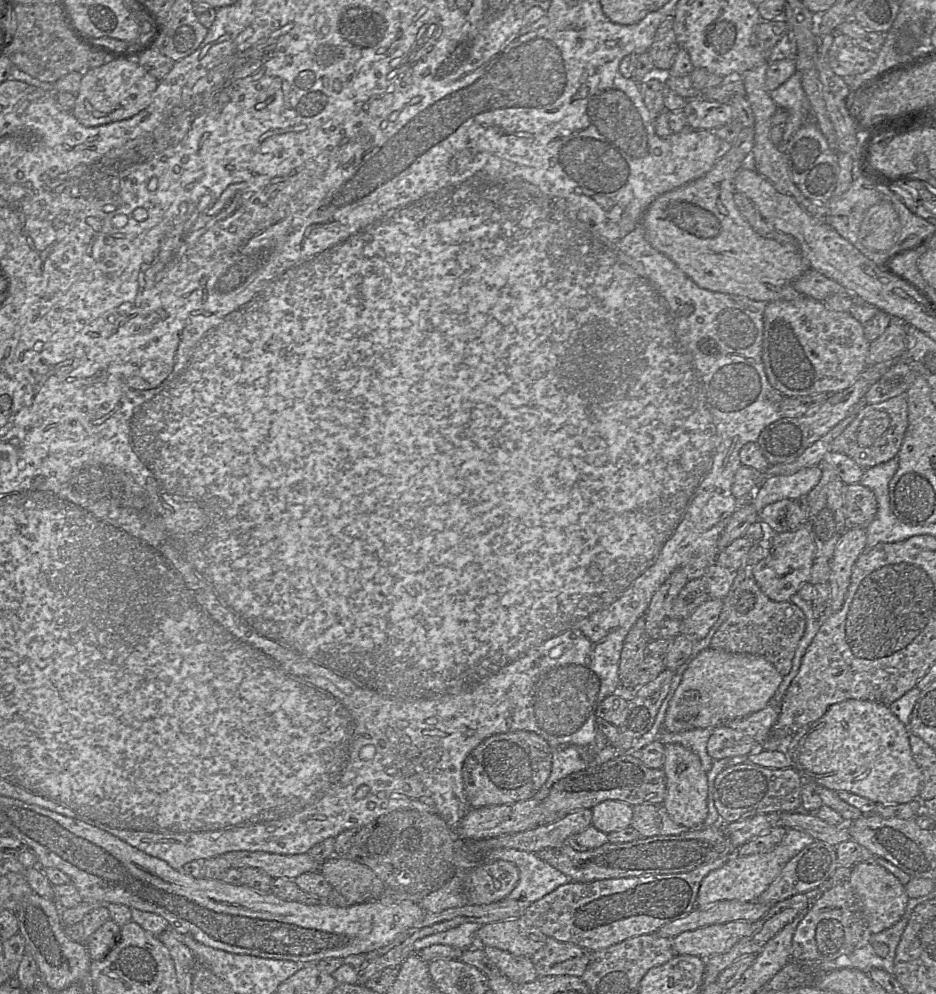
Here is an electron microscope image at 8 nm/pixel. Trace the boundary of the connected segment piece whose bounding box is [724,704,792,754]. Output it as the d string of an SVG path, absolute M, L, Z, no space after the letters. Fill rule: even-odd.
M768 704L762 710L743 718L726 722L724 725L751 736L762 750L780 750L787 754L787 747L792 737L774 738L771 736L771 729L777 721L779 713L779 705Z

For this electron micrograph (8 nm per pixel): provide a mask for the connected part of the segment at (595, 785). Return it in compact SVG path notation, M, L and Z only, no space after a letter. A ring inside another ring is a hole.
M618 753L611 760L594 767L588 767L557 781L548 796L541 801L540 824L554 823L566 815L581 810L592 809L606 800L623 801L632 807L640 804L661 805L666 797L666 776L662 768L647 767L637 753Z

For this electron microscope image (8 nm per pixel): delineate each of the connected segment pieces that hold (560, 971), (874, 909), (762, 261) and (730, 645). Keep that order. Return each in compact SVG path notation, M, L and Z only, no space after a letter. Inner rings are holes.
M548 937L544 946L531 956L531 960L538 976L581 977L591 960L591 951Z
M863 862L852 868L848 882L864 906L868 928L872 934L891 928L904 915L909 897L905 886L884 867L874 862Z
M743 127L736 137L736 139L726 146L725 151L720 158L715 162L713 167L702 177L689 182L676 189L665 192L657 196L647 207L643 216L643 226L647 239L650 244L658 250L660 253L668 257L680 270L682 270L697 286L700 288L710 290L713 292L720 292L724 294L733 294L744 296L756 301L773 302L778 300L795 300L805 296L799 293L794 288L794 282L808 269L810 268L804 257L799 251L787 248L783 244L778 243L775 240L767 239L759 235L752 226L745 220L740 214L738 208L734 202L734 193L736 192L734 186L734 179L742 167L742 163L746 156L752 152L754 145L754 127Z
M749 574L735 590L728 618L714 634L709 647L729 653L762 656L785 677L792 668L796 648L804 635L806 618L791 601L775 602L768 598Z

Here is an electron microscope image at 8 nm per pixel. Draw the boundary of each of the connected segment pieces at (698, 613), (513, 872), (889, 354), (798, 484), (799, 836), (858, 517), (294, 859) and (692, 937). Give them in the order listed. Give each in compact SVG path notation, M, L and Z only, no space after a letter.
M709 598L680 623L680 634L691 639L701 640L708 634L718 620L723 607L723 600Z
M497 860L481 864L471 870L465 879L468 904L483 905L501 901L512 892L519 880L517 866Z
M892 318L884 333L871 342L866 358L867 366L899 359L905 354L905 323Z
M813 466L801 469L791 475L775 475L764 479L755 489L752 504L758 514L762 509L776 501L789 499L794 500L806 496L820 481L822 470L820 466Z
M786 829L782 841L769 852L737 856L736 851L735 855L722 867L712 871L702 880L696 899L696 908L707 908L709 905L722 900L756 901L780 874L785 865L814 841L815 839L812 836L803 831Z
M859 482L845 485L844 515L846 529L866 529L875 518L877 507L877 500L871 489Z
M234 851L223 857L230 868L257 868L261 869L273 879L286 878L293 880L299 875L318 871L323 862L315 861L309 853L297 855L280 855L266 852Z
M745 920L710 925L677 935L672 939L672 945L677 955L692 955L707 959L729 951L757 928L758 923Z

